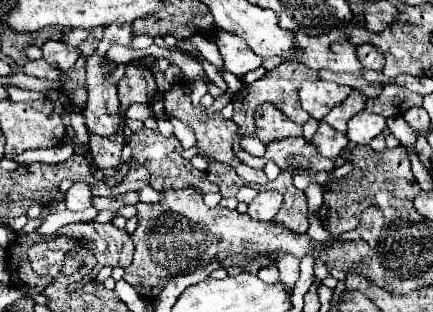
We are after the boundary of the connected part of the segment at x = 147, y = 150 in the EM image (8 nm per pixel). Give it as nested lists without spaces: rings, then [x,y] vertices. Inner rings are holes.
[[[140,129],[136,133],[132,133],[130,137],[124,137],[126,143],[132,147],[132,155],[134,159],[144,165],[150,171],[150,185],[156,191],[168,191],[168,189],[184,189],[194,185],[198,191],[202,193],[219,192],[219,187],[211,183],[204,171],[200,171],[188,163],[188,159],[184,159],[182,153],[182,145],[180,141],[172,135],[172,137],[164,137],[158,129]]]

